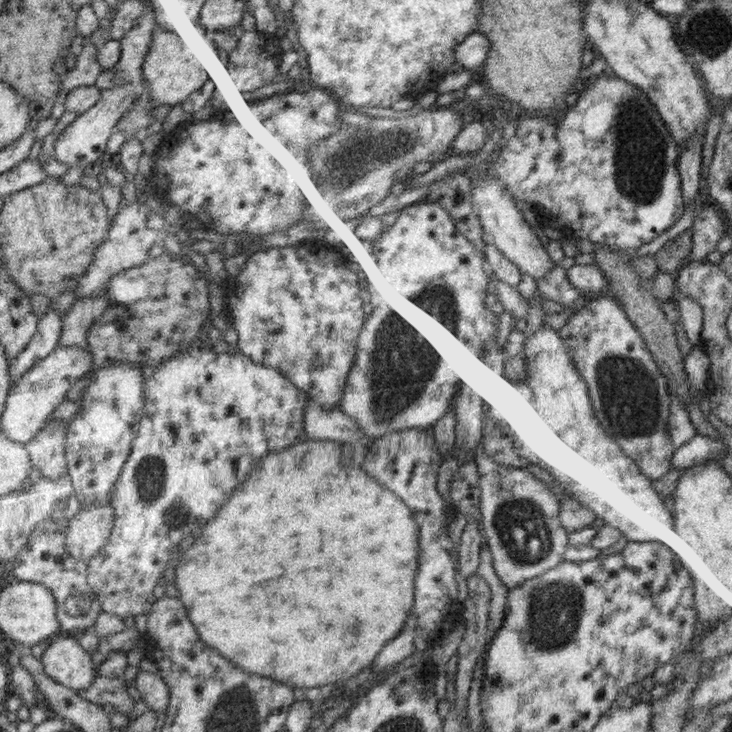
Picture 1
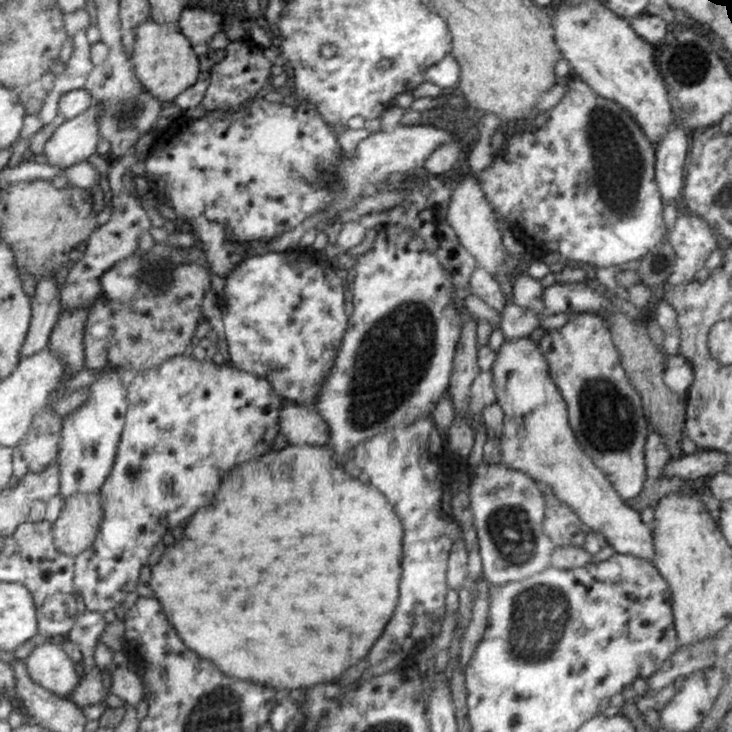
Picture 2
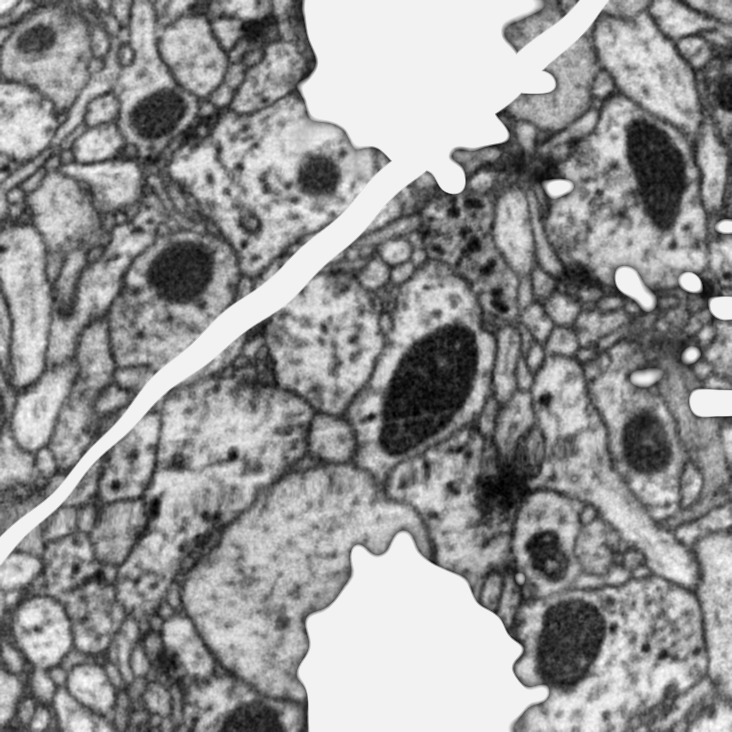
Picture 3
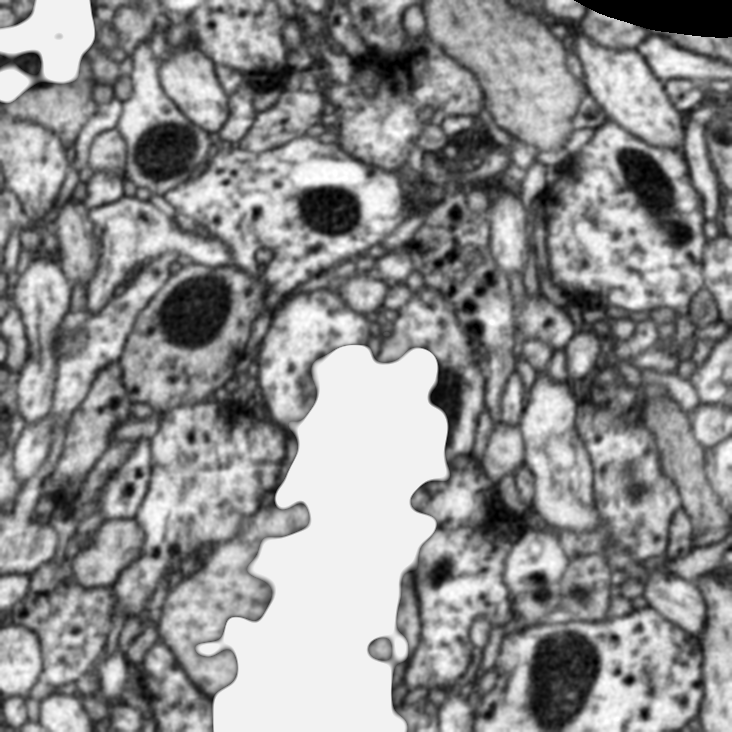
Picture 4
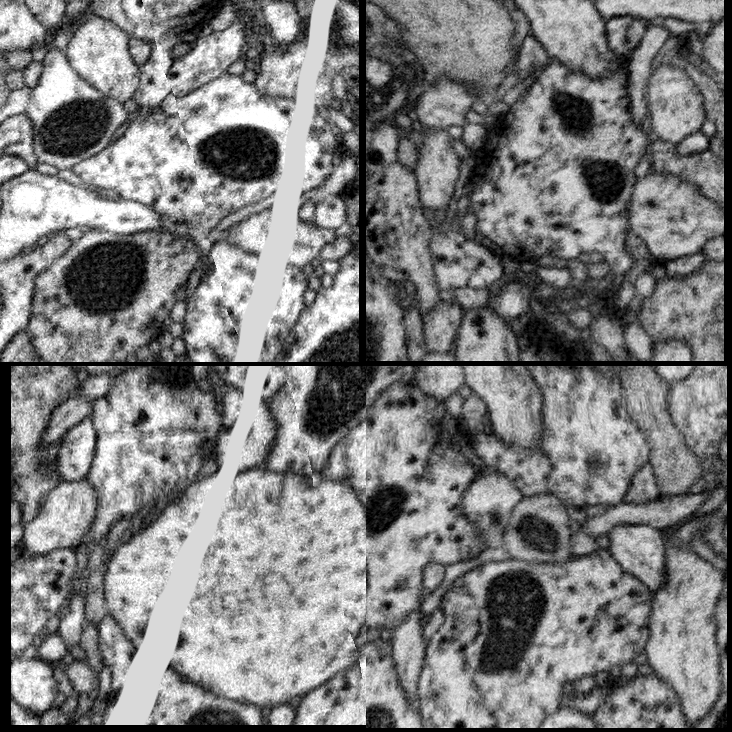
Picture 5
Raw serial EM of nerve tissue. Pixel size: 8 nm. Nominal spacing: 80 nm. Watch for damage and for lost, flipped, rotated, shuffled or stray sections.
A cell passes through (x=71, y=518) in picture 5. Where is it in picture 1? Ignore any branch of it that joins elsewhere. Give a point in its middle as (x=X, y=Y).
(x=88, y=532)

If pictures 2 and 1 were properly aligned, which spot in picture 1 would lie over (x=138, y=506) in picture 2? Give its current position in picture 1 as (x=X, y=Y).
(x=155, y=503)

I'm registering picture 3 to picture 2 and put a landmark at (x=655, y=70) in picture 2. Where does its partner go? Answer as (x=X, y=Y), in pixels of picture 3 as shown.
(x=698, y=91)

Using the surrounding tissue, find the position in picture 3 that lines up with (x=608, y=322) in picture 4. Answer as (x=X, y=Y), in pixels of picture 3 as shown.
(x=611, y=303)

